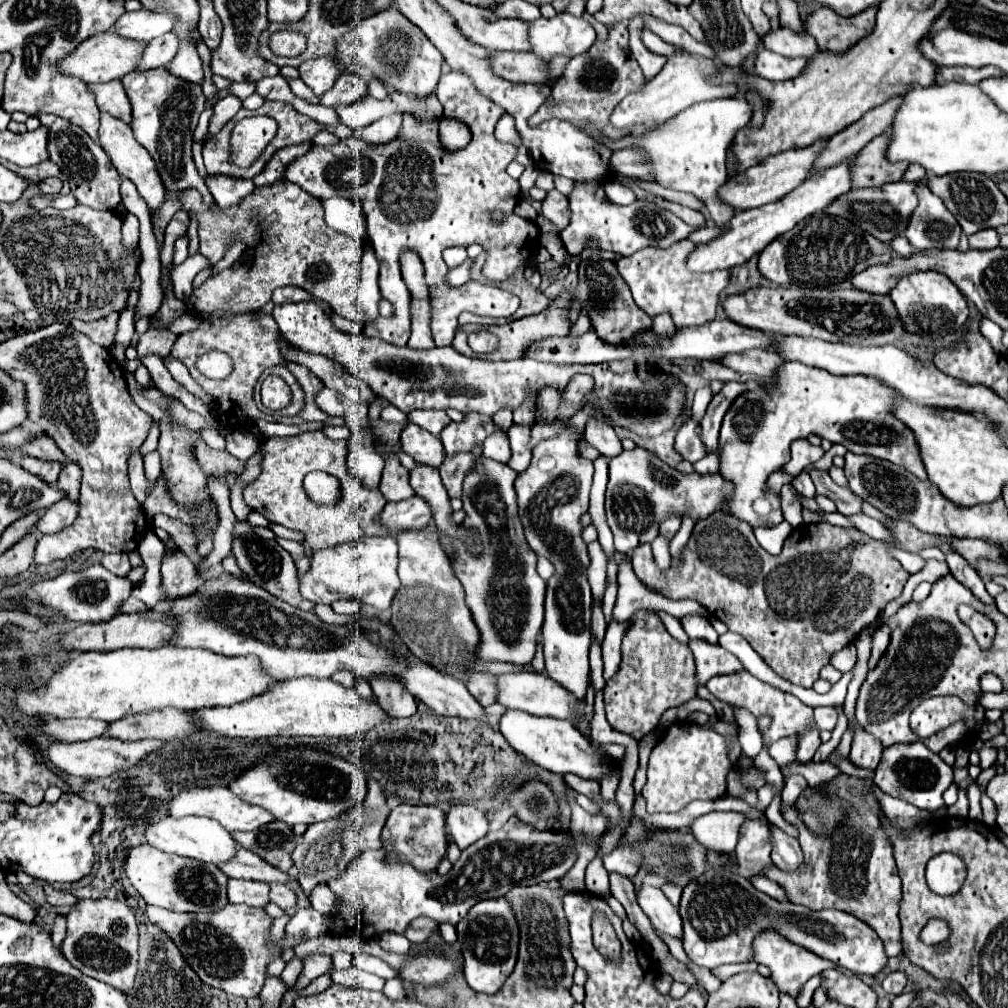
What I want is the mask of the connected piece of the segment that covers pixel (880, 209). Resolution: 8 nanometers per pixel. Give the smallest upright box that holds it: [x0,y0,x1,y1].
[828,181,920,243]

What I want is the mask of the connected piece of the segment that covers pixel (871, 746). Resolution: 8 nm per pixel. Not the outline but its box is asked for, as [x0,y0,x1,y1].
[850,725,882,771]

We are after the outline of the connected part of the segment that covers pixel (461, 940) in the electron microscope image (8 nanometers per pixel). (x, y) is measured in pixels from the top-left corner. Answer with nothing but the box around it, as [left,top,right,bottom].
[456,899,518,995]

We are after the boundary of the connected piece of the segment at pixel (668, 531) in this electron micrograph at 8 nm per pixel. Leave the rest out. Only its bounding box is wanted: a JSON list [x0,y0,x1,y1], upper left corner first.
[660,513,680,539]

